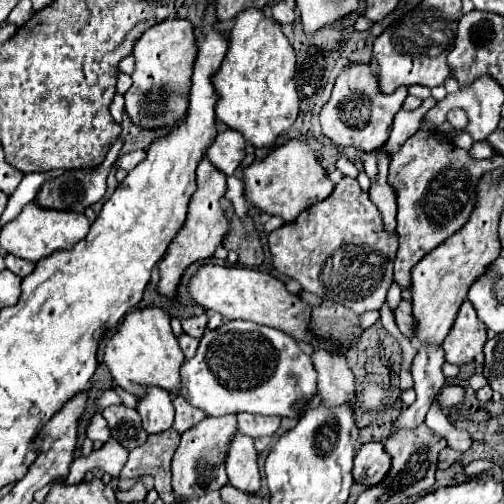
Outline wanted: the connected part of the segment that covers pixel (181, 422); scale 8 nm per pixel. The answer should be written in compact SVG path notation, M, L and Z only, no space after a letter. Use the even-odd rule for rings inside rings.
M175 397L173 399L173 407L175 407L175 421L173 421L173 429L177 433L183 433L187 429L191 429L193 425L197 425L199 421L205 419L205 413L201 413L199 409L193 409L183 397Z

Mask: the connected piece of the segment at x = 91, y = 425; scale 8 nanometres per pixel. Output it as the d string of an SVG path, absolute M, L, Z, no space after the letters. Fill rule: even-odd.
M95 413L95 415L89 419L89 423L87 423L87 427L85 427L85 435L87 435L91 441L101 441L101 443L105 443L105 441L111 437L109 427L107 427L107 423L105 423L105 419L103 419L101 413Z

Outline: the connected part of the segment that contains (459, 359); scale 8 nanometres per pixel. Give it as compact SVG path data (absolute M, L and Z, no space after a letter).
M465 301L459 307L457 319L441 345L445 349L445 361L461 367L473 361L473 357L483 351L485 341L487 341L485 325L481 325L481 319L477 317L473 305Z

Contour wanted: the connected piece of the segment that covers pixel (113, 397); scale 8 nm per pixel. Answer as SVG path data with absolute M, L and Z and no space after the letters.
M109 389L109 390L105 390L101 393L99 398L96 399L96 404L97 404L97 407L99 407L99 410L102 411L110 405L122 404L122 400L116 394L115 391Z

